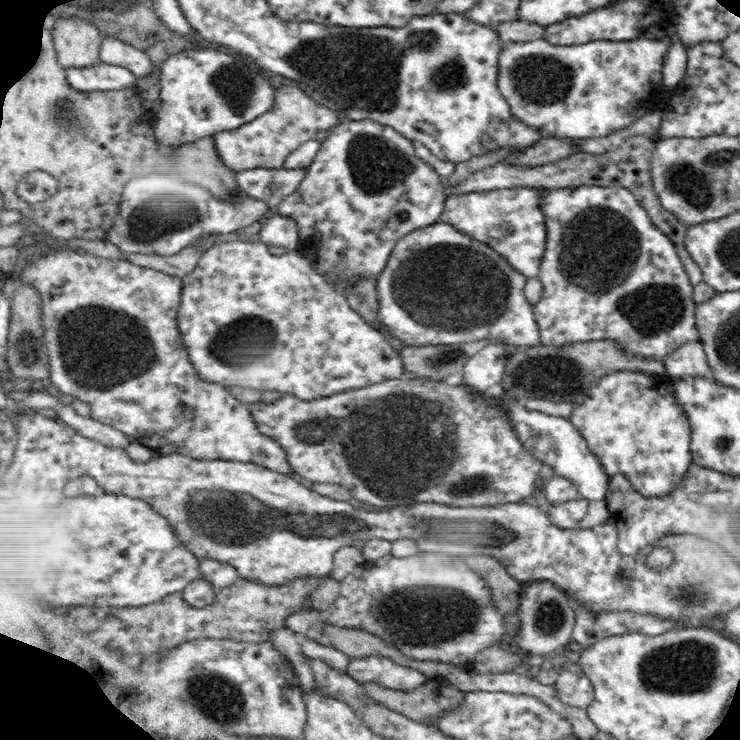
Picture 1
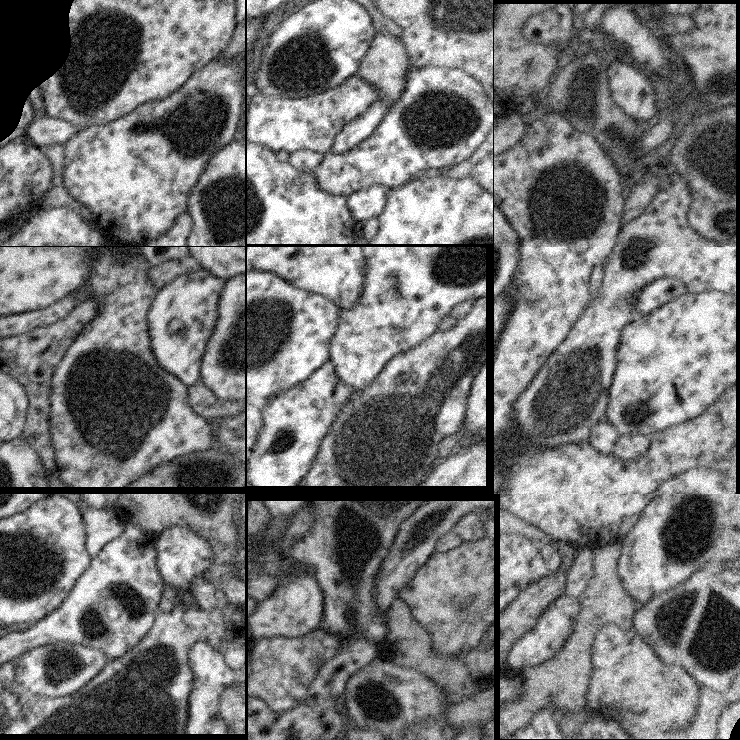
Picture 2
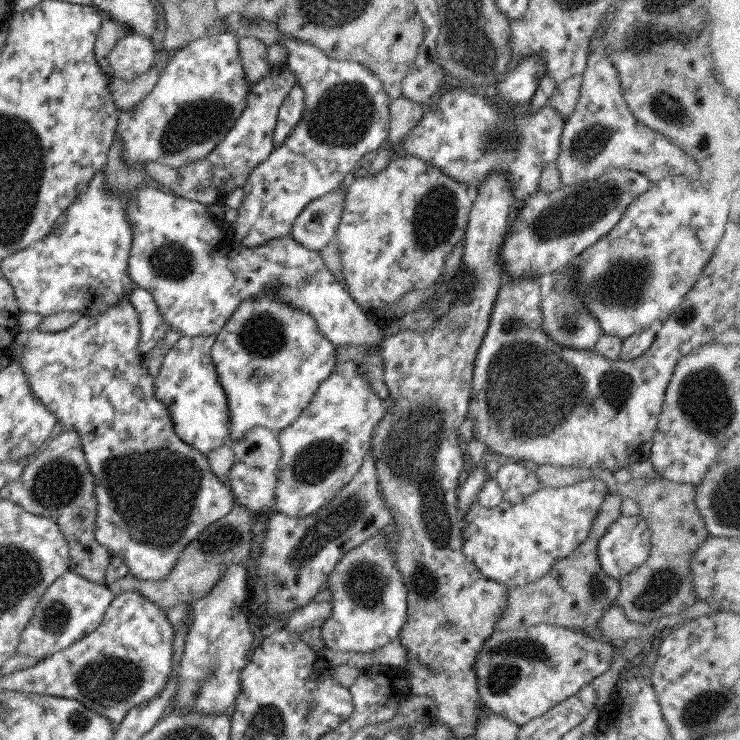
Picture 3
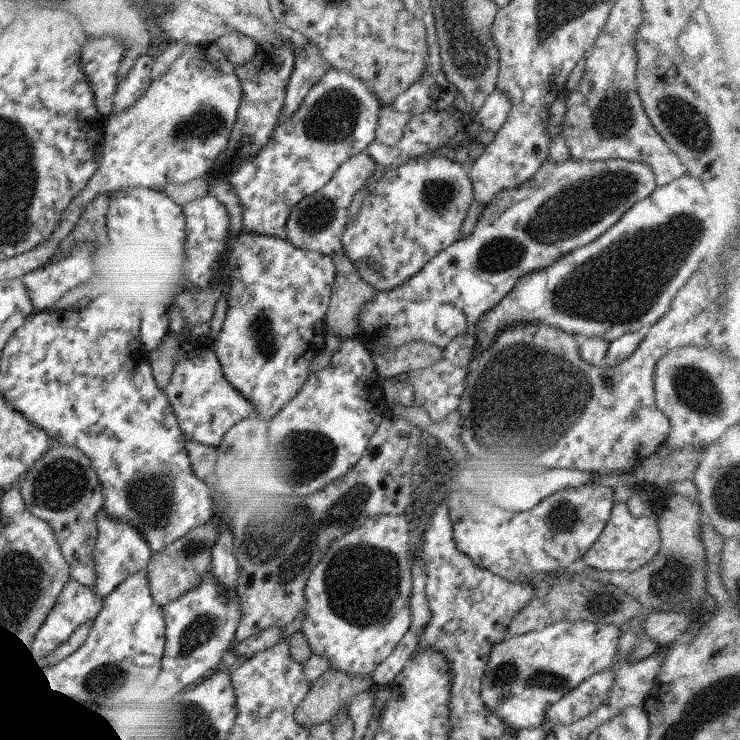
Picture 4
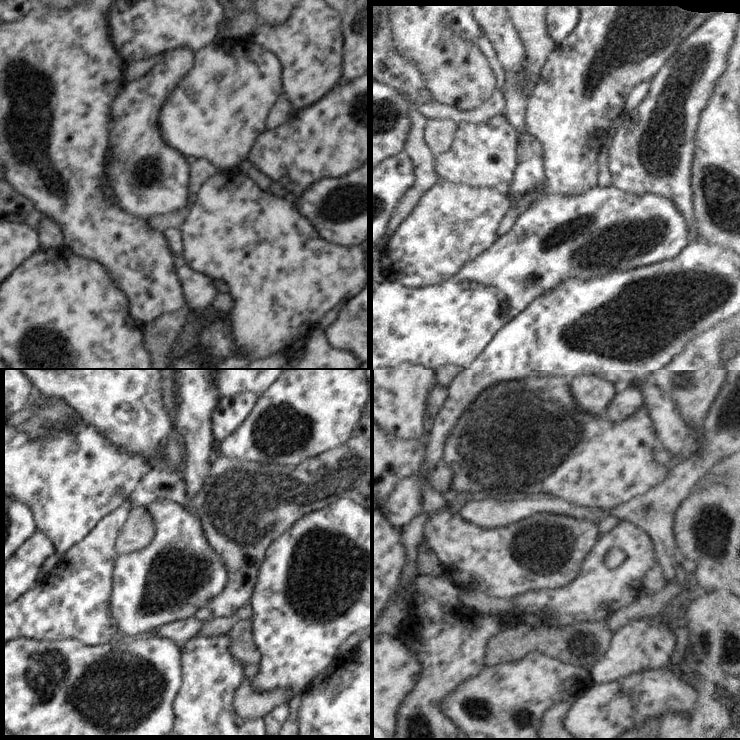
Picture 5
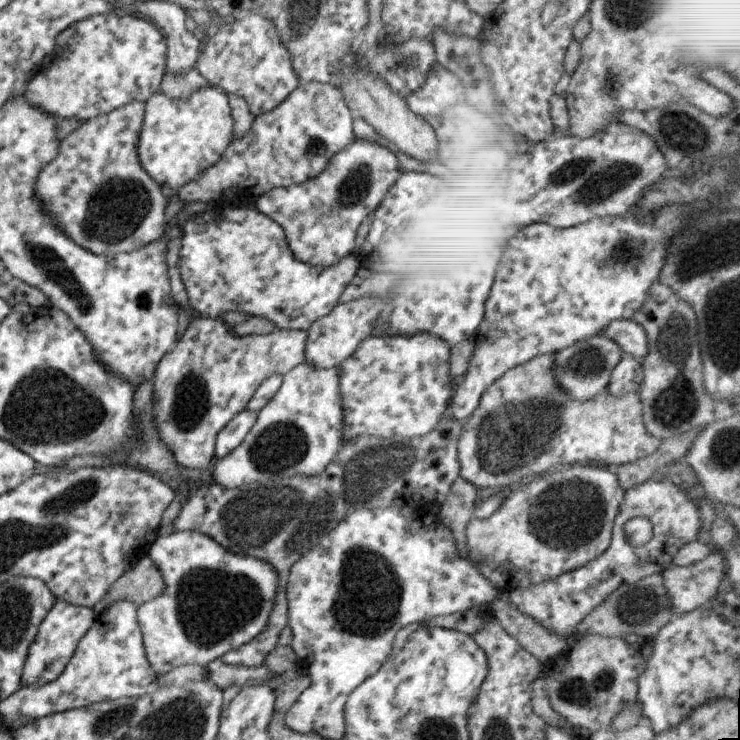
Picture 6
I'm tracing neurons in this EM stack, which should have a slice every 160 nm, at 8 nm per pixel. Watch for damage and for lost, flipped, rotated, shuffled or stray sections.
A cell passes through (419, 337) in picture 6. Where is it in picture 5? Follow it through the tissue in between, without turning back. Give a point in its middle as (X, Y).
(398, 388)

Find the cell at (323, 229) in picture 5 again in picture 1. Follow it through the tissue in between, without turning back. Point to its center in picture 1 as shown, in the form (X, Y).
(280, 231)

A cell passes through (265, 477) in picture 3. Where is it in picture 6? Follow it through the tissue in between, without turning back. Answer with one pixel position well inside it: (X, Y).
(237, 429)

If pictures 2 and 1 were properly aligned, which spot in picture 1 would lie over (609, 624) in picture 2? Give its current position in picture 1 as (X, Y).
(331, 713)

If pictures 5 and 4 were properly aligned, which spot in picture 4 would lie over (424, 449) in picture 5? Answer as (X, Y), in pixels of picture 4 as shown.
(434, 441)

